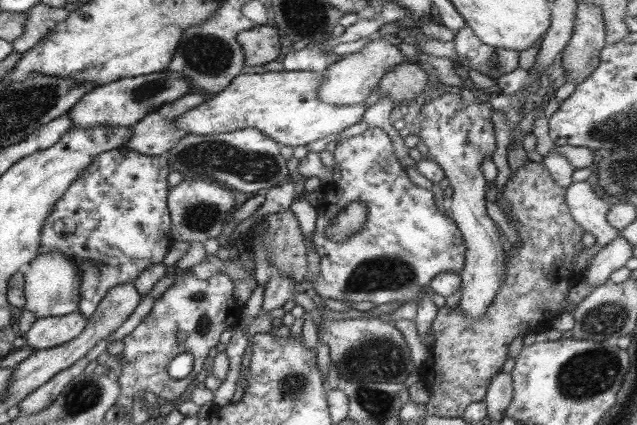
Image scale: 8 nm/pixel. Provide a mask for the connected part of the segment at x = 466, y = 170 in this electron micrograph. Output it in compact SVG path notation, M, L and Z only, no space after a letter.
M458 91L452 95L425 103L420 110L423 117L419 138L428 148L433 160L450 182L452 202L448 214L461 231L466 246L465 262L459 273L462 298L461 310L467 318L478 319L492 303L502 281L504 281L505 253L500 242L498 226L487 214L487 182L480 171L484 157L494 156L497 149L494 126L490 121L492 109L487 101L478 101L466 108Z

